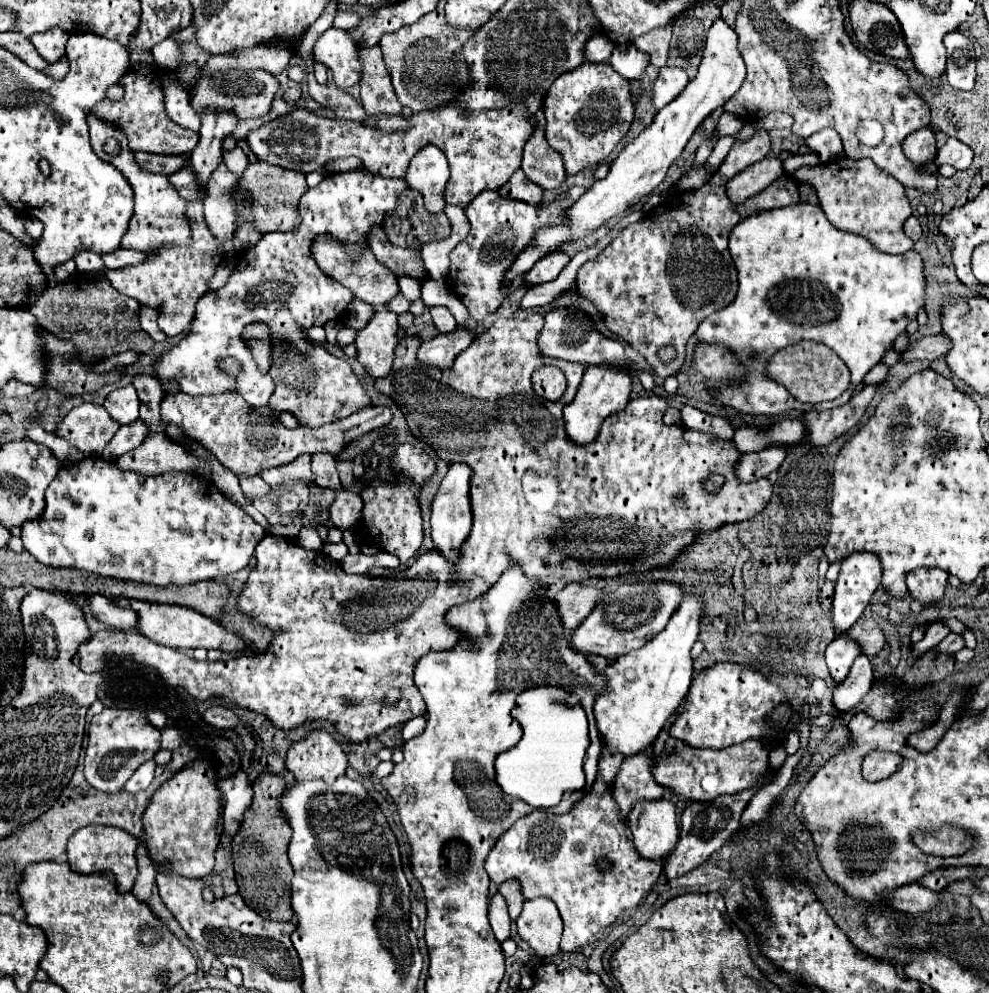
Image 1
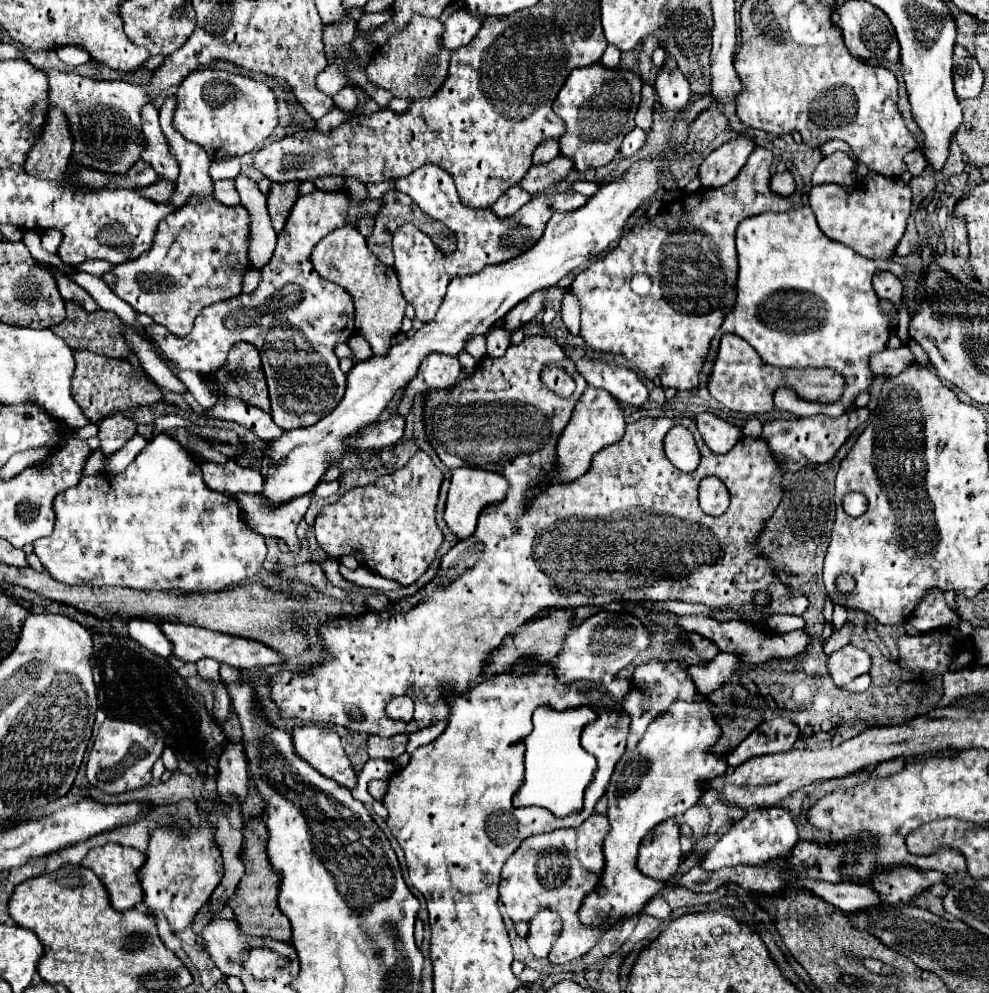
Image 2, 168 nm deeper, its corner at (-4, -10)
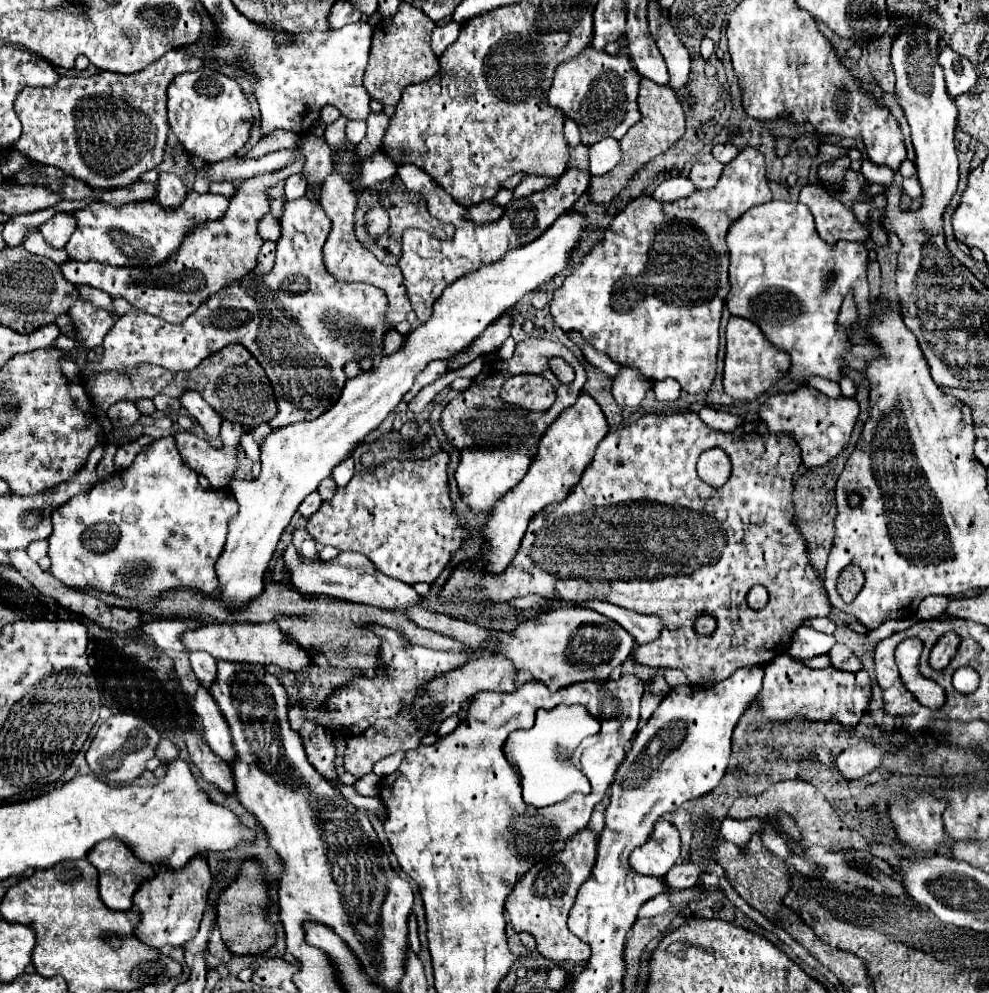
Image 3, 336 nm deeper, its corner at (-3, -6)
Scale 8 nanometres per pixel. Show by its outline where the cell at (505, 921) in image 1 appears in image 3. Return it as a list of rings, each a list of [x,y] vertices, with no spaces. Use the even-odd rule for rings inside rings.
[[[584,829],[566,843],[564,851],[556,853],[548,861],[534,863],[506,899],[506,913],[510,915],[514,931],[530,933],[536,939],[538,953],[554,963],[562,961],[578,963],[588,959],[588,945],[568,931],[566,919],[568,911],[574,905],[580,885],[590,877],[594,859],[596,859],[596,833]],[[546,869],[550,869],[550,875],[544,875]]]

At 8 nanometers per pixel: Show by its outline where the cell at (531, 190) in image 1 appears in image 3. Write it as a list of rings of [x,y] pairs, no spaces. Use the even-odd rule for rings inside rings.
[[[480,203],[472,209],[468,209],[468,221],[476,223],[476,225],[484,225],[484,223],[494,223],[500,219],[500,215],[504,213],[504,207],[490,203]]]

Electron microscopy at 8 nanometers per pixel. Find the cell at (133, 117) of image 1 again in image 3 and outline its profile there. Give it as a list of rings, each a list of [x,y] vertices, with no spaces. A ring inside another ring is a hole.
[[[160,173],[158,197],[156,197],[160,207],[164,207],[164,209],[180,207],[180,203],[184,203],[184,199],[186,199],[184,183],[174,173]]]

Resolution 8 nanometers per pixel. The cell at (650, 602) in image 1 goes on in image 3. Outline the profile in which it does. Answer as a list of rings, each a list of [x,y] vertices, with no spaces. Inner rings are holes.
[[[422,605],[414,607],[406,617],[424,629],[440,631],[468,647],[480,649],[484,653],[496,651],[504,655],[512,661],[516,671],[532,673],[532,679],[544,683],[550,691],[584,681],[606,681],[610,671],[628,659],[634,645],[632,635],[628,635],[628,631],[624,631],[618,623],[584,607],[544,611],[538,617],[520,623],[514,631],[484,629],[476,623],[446,617],[446,611],[442,609],[422,609]]]

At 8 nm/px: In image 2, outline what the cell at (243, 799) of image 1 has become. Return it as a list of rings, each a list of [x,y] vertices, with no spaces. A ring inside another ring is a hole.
[[[229,743],[221,753],[217,791],[221,791],[221,795],[237,795],[237,799],[245,803],[249,793],[249,773],[241,743]]]

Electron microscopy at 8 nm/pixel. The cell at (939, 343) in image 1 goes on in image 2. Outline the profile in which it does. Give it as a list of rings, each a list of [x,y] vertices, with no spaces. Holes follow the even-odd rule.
[[[899,347],[899,349],[885,349],[877,355],[871,355],[871,369],[877,375],[889,377],[889,375],[899,375],[901,371],[905,371],[905,367],[913,365],[915,355],[911,353],[909,347]]]

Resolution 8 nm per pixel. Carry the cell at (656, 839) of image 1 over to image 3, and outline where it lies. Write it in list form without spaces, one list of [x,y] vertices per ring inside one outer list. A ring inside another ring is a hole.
[[[660,819],[654,825],[652,835],[640,847],[630,853],[630,867],[640,875],[662,877],[670,871],[670,867],[680,857],[680,835],[678,829]]]

